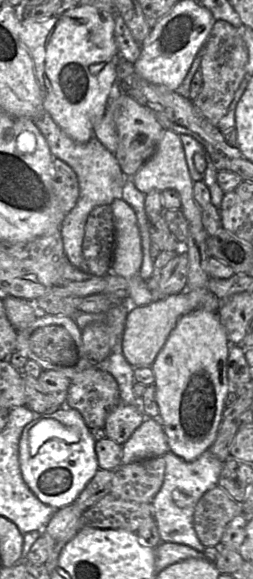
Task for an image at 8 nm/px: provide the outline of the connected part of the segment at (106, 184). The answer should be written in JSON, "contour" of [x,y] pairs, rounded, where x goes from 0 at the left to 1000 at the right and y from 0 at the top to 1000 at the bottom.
{"contour":[[[174,190],[138,199],[126,207],[182,240],[206,269],[261,280],[292,294],[308,309],[308,347],[289,361],[257,371],[241,389],[249,428],[269,451],[296,461],[332,466],[324,421],[352,368],[379,356],[435,354],[451,344],[482,342],[530,361],[553,397],[565,447],[549,477],[577,485],[593,482],[613,463],[593,440],[589,382],[573,366],[577,337],[549,330],[526,311],[510,309],[510,304],[482,295],[451,264],[423,259],[379,237],[368,235],[332,247],[296,244]]]}

